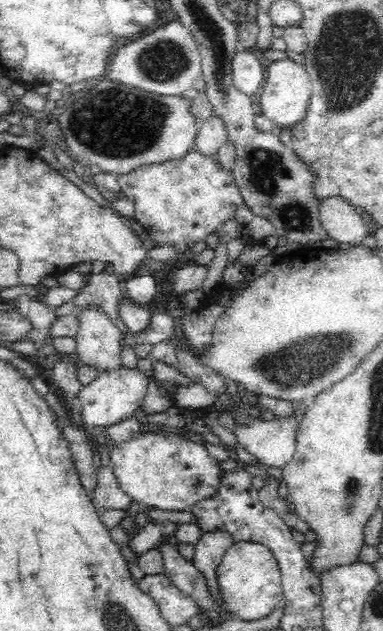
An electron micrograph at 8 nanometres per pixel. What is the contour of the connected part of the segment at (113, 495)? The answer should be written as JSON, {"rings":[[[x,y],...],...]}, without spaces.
{"rings":[[[101,466],[97,471],[97,487],[91,495],[92,505],[96,513],[109,510],[125,509],[133,501],[119,488],[113,471]]]}

